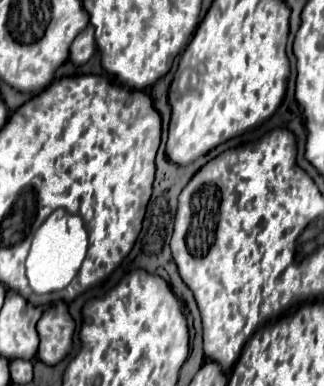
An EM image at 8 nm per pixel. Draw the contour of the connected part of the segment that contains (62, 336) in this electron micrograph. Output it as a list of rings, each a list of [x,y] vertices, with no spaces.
[[[58,300],[48,306],[48,310],[38,320],[38,334],[40,346],[36,356],[46,364],[60,362],[70,350],[74,334],[74,320],[68,314],[66,302]]]

